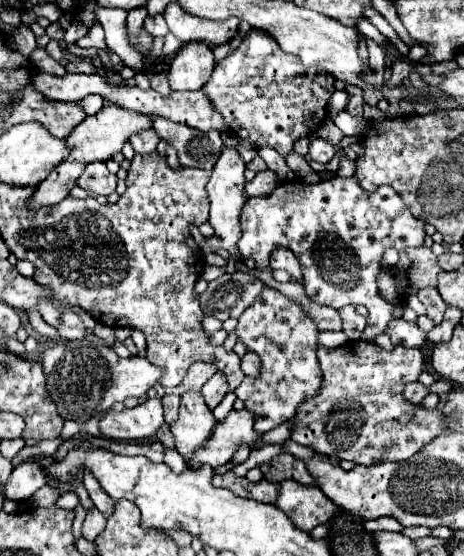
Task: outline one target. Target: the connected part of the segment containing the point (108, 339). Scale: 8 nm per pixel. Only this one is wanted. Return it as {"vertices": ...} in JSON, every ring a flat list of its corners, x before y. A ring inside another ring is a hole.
{"vertices":[[96,324,92,332,96,334,96,338,104,340,104,342,106,342,110,348,114,348,114,344,118,342,118,340,116,340,116,336,114,336,114,328,110,328,110,326,104,326,104,324]]}

